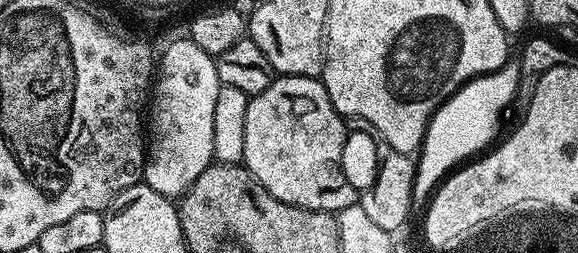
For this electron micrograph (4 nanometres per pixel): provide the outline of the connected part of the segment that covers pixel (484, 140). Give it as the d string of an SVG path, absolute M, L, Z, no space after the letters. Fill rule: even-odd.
M509 62L497 72L489 72L487 76L477 76L476 79L469 80L432 116L428 124L430 140L460 140L458 144L464 144L462 154L465 162L468 150L483 153L497 139L495 136L500 128L500 115L503 112L505 115L506 109L516 99L519 77L519 63Z

